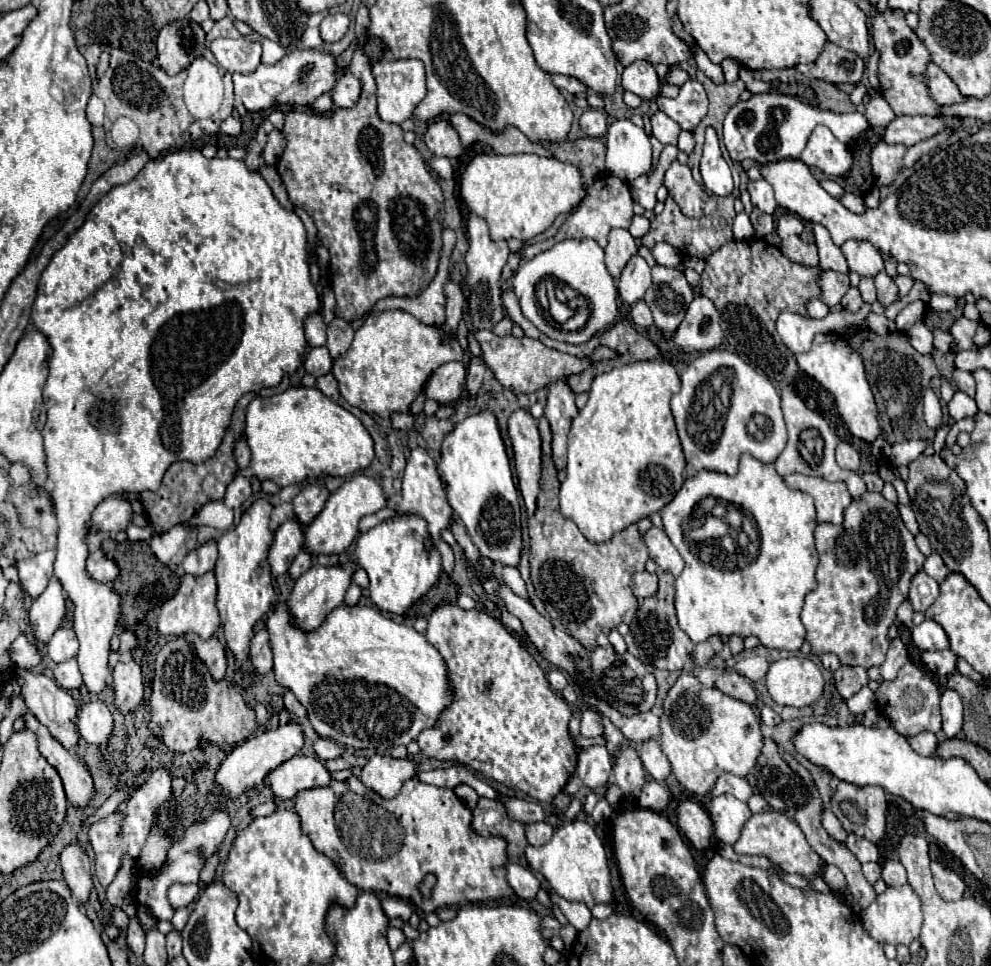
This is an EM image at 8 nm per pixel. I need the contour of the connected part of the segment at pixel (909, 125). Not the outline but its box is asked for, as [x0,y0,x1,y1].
[881,115,961,147]

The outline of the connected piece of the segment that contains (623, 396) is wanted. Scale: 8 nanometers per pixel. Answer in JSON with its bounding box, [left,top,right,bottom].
[561,361,685,543]

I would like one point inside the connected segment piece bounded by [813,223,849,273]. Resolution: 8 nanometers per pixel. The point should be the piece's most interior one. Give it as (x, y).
(831, 257)

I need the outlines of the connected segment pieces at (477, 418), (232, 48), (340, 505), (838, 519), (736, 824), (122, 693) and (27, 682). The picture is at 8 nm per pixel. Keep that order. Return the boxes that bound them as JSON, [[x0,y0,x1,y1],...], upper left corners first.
[[437,411,521,567],[211,39,261,73],[305,473,387,555],[785,473,851,523],[707,795,753,845],[113,659,143,713],[17,667,79,749]]

